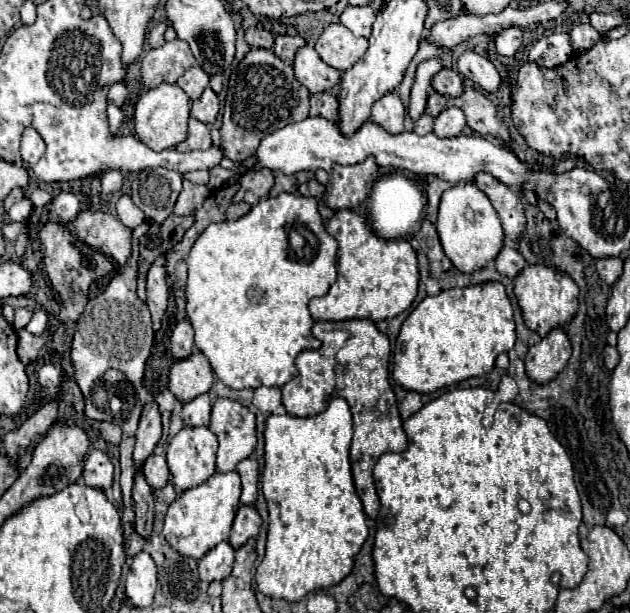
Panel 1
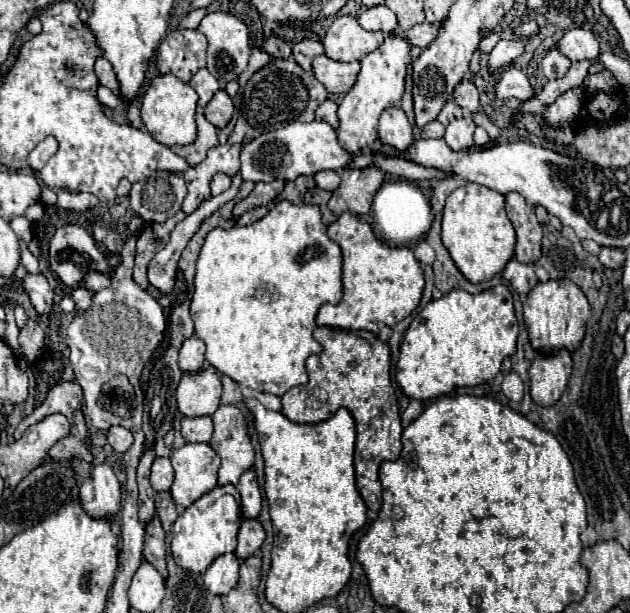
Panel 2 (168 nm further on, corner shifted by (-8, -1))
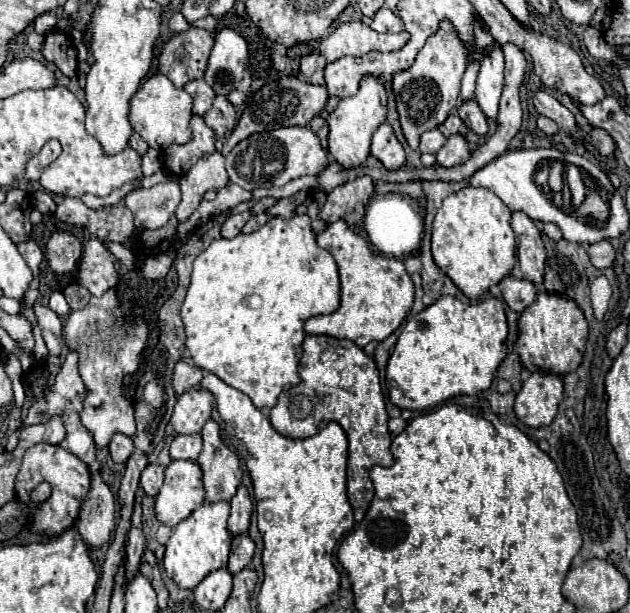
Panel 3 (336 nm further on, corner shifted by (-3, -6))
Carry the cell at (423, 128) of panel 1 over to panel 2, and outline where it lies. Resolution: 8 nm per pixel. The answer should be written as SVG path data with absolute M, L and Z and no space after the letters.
M431 121L431 123L427 123L423 129L421 129L421 137L423 139L439 139L439 137L443 137L445 135L445 127L439 123L439 121Z

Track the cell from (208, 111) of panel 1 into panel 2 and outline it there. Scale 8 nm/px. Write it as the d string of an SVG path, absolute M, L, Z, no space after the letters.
M219 89L219 93L215 93L215 97L207 103L205 117L207 117L207 121L211 121L219 129L223 129L231 121L231 117L233 117L233 101L223 89Z

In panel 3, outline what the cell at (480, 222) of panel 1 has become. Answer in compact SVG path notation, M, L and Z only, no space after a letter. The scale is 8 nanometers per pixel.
M466 186L454 194L450 194L442 208L438 210L434 218L432 228L432 256L434 262L440 266L442 272L450 276L450 280L468 296L468 298L480 298L490 286L498 284L504 276L510 274L516 260L516 238L510 228L510 216L512 212L508 206L490 190L486 188L472 188Z

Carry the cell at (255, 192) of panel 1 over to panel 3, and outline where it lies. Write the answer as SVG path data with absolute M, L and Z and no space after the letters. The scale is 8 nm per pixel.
M250 210L240 212L240 214L232 214L232 216L222 224L222 236L224 236L224 238L234 238L234 236L238 236L240 230L242 230L242 226L250 220L250 216L252 216Z

